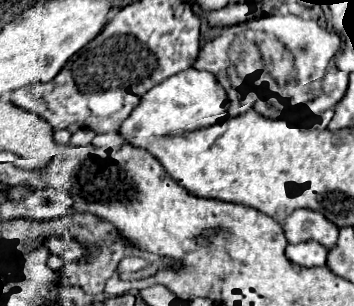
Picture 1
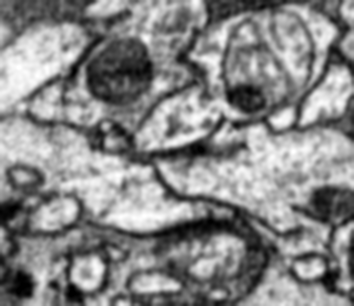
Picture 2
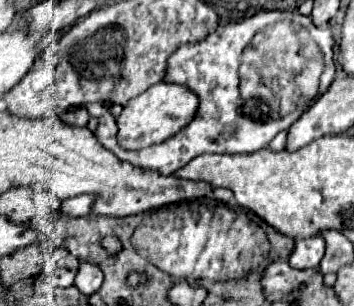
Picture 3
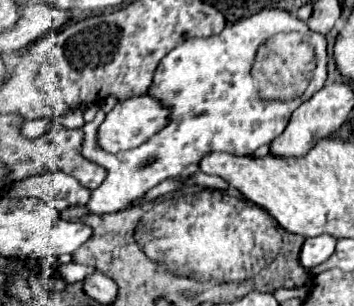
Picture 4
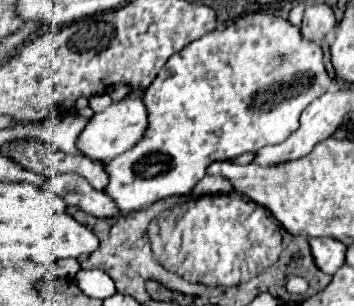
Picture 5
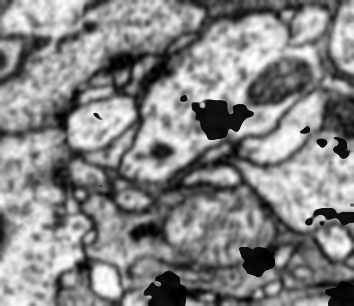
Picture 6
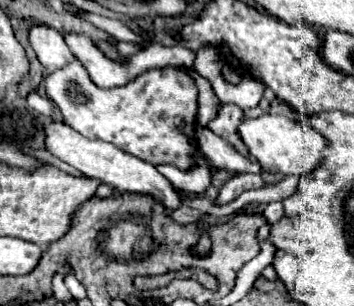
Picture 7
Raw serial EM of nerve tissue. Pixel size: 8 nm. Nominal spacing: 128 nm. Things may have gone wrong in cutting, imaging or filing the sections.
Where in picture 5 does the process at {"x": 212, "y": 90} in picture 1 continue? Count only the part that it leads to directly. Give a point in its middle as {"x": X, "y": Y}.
{"x": 122, "y": 125}

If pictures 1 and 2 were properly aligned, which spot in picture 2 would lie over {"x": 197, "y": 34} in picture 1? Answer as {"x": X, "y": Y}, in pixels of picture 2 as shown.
{"x": 204, "y": 23}

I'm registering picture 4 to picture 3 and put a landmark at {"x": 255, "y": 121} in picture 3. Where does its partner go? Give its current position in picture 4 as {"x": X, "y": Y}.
{"x": 257, "y": 118}

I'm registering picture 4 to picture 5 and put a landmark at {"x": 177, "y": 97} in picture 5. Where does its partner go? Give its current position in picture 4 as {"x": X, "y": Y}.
{"x": 178, "y": 96}

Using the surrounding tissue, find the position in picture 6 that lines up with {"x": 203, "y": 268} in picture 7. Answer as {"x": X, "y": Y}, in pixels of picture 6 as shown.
{"x": 141, "y": 254}

